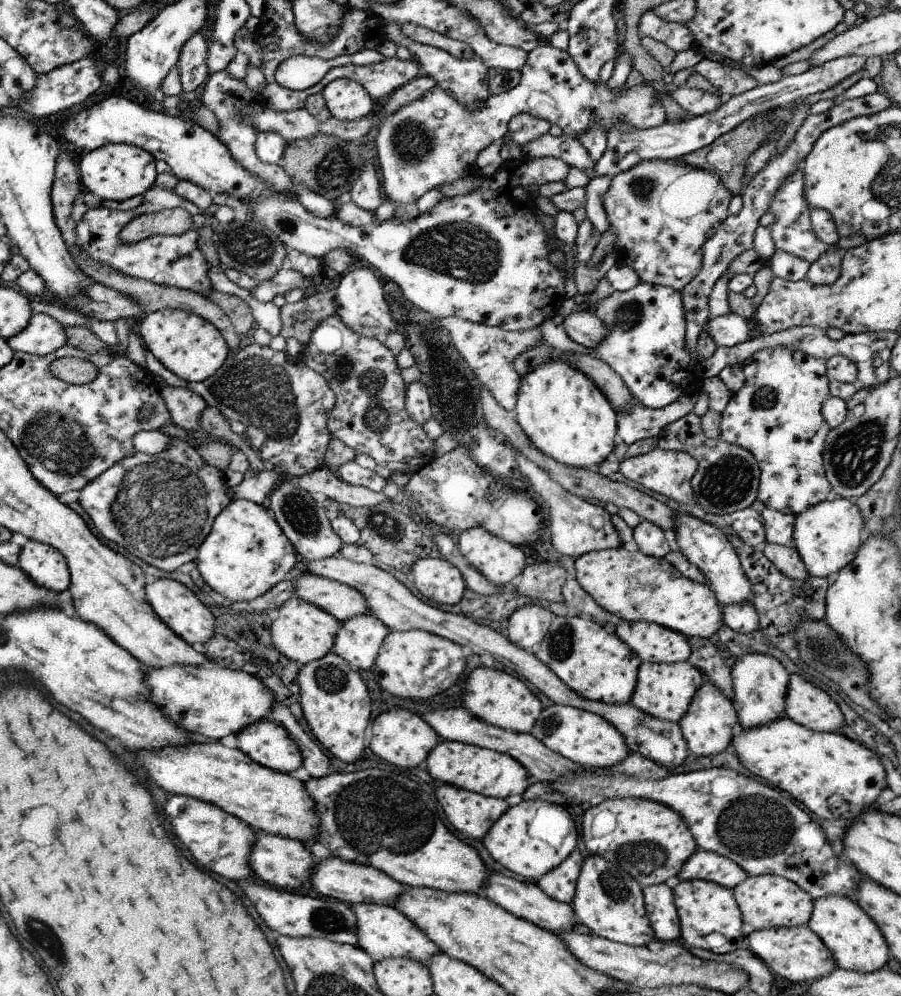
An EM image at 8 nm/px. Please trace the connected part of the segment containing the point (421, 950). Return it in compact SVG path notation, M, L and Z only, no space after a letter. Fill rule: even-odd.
M374 903L352 905L352 908L358 918L359 942L357 946L365 950L374 962L392 957L406 957L426 964L440 952L438 945L423 934L414 922L402 914L402 911L391 906Z

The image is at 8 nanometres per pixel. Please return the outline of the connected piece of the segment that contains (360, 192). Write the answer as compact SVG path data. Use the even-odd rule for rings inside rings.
M367 160L363 168L359 170L359 178L351 186L348 199L362 210L374 213L383 203L378 188L380 188L380 182L376 179L371 160Z

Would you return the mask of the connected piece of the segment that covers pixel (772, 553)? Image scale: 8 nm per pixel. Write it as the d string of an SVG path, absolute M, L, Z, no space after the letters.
M766 542L763 553L774 566L787 577L803 581L808 572L796 547Z

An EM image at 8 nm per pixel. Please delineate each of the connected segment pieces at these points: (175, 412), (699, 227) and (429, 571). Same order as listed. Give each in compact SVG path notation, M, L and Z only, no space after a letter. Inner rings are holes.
M168 385L161 390L161 395L165 398L174 424L185 431L200 431L199 421L207 404L199 394L182 387Z
M654 159L638 162L637 165L630 167L630 170L617 174L611 178L609 189L604 195L603 207L607 212L610 226L614 231L616 240L614 246L618 254L618 261L622 265L629 266L638 275L640 283L648 283L651 285L663 287L672 287L674 290L681 291L691 280L696 278L696 275L700 272L703 263L703 247L709 238L714 236L714 233L722 226L723 220L728 218L728 207L732 200L733 194L724 186L724 183L720 180L720 177L712 171L706 171L704 169L694 168L690 163L678 159Z
M421 558L414 562L410 577L427 602L454 606L467 589L461 572L447 559Z

